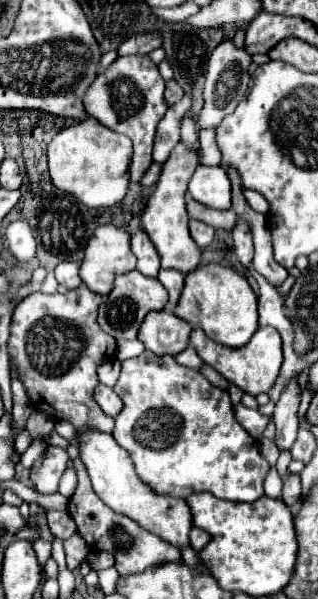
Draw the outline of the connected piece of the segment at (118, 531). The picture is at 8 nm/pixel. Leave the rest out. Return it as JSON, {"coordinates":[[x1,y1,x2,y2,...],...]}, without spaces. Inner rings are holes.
{"coordinates":[[79,458,73,460,73,468,77,472,79,484,77,484,75,494,69,498,69,508,67,510,69,510,69,516,77,524,77,532,81,534,81,538,85,538,85,542,87,542,87,546,91,550,111,552,113,558,115,558,115,568,117,568,117,572,121,576,141,574,147,568,161,566,161,564,167,564,167,562,177,562,177,564,181,562,181,550,175,550,175,546,167,546,161,538,155,538,155,534,143,530,131,518,113,512,111,508,107,508,99,500,99,496,93,492,87,468,85,468,85,464]]}

